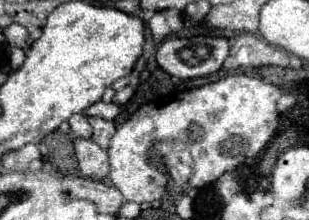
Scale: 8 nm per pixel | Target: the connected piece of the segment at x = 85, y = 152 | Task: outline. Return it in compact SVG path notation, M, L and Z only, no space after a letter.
M74 139L78 167L84 177L104 179L108 175L108 153L92 139Z

